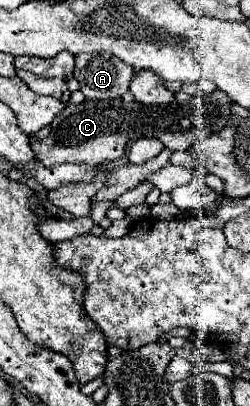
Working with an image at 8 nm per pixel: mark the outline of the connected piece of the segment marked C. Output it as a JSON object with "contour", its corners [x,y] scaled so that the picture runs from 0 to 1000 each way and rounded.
{"contour":[[[884,222],[852,232],[764,241],[740,256],[684,251],[668,261],[588,261],[556,251],[492,246],[332,246],[324,256],[276,256],[204,310],[204,330],[180,345],[132,340],[140,389],[172,409],[228,404],[348,404],[404,409],[412,399],[452,399],[500,379],[500,365],[580,335],[644,345],[676,369],[756,369],[764,355],[828,330],[876,325],[908,310],[924,241]]]}

